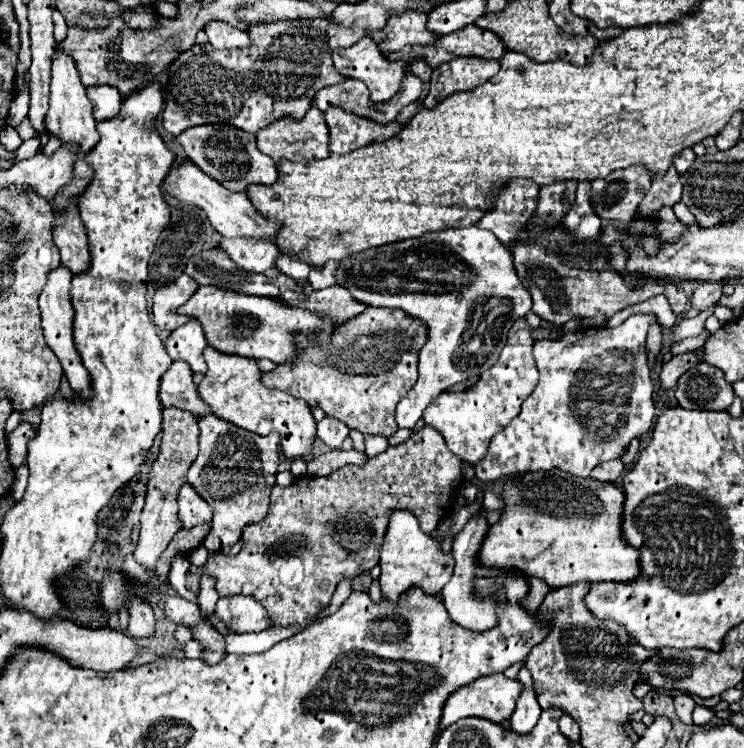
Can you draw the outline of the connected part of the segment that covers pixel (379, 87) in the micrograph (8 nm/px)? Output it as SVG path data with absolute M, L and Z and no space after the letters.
M363 37L359 39L355 45L351 47L339 47L331 53L331 59L333 59L333 65L339 73L345 73L347 77L353 77L353 79L361 79L369 91L371 91L371 101L375 103L385 103L389 101L393 95L399 93L401 89L401 81L405 77L405 73L409 73L409 65L403 63L403 61L387 61L381 53L379 53L379 47L369 41L369 37Z

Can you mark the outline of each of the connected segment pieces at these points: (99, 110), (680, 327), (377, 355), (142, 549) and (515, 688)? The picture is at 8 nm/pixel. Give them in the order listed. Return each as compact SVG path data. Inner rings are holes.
M95 85L95 87L87 87L87 97L93 103L93 117L97 121L115 117L117 111L121 109L121 93L117 93L117 89L113 89L111 85Z
M707 309L705 311L701 311L695 319L683 319L683 321L679 321L675 327L673 327L673 331L675 331L675 341L681 341L681 339L685 339L685 337L695 337L695 335L699 335L699 333L703 333L703 321L709 317L709 313L707 313Z
M367 307L359 317L337 325L329 341L315 343L297 333L297 355L293 361L261 373L261 383L287 391L303 399L309 407L319 407L327 417L341 419L349 429L365 435L391 437L399 427L393 421L393 407L417 381L419 351L427 341L427 325L397 309ZM345 367L375 367L373 375L353 375Z
M165 407L163 409L163 437L161 437L161 447L159 455L151 467L149 481L147 481L147 495L145 495L145 507L141 513L141 537L135 549L135 557L141 565L145 565L149 571L155 567L159 555L165 551L173 535L181 529L181 521L177 517L177 495L179 489L185 483L187 469L197 457L199 451L199 425L197 417L189 411L175 409L175 407Z
M503 673L479 677L477 681L471 681L469 685L463 685L461 689L453 691L447 697L447 701L443 705L443 715L441 715L441 721L439 721L439 729L449 727L449 725L453 725L455 721L459 721L463 717L483 717L483 719L489 719L493 723L507 721L513 713L519 691L521 691L521 683L515 681L515 679L507 679Z

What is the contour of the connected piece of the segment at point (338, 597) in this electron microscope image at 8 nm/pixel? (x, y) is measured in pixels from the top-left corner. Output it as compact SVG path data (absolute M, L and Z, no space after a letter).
M343 581L343 585L337 587L331 603L333 603L333 605L341 605L349 595L351 595L351 581Z

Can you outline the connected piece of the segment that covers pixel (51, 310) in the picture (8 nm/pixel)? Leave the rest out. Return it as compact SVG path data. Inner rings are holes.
M59 265L53 273L49 273L49 281L39 297L39 307L41 307L41 319L43 319L43 335L47 345L53 349L53 353L57 355L63 373L73 389L73 393L77 397L81 397L81 401L89 401L93 397L93 389L91 389L91 377L87 373L87 369L83 367L83 361L75 349L73 343L73 305L71 305L71 297L69 297L69 289L71 289L71 279L73 273L69 273L69 269L65 269L63 265Z

